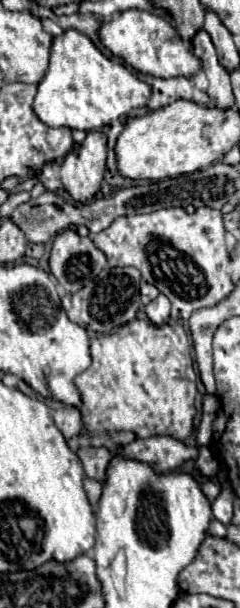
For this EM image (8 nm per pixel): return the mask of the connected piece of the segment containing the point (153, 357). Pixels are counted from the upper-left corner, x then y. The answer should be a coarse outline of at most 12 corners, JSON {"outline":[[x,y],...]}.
{"outline":[[181,324],[91,340],[91,432],[185,440],[197,376]]}

